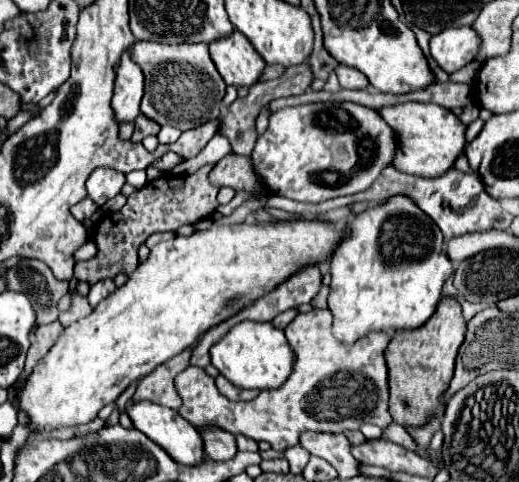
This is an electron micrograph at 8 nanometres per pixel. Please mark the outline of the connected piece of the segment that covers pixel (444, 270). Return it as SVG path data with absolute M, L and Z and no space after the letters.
M394 196L378 208L370 208L346 224L346 240L338 244L330 260L330 296L328 310L334 316L332 332L344 344L354 344L370 332L396 332L420 328L442 298L444 282L454 274L454 266L444 252L440 228L406 196Z

